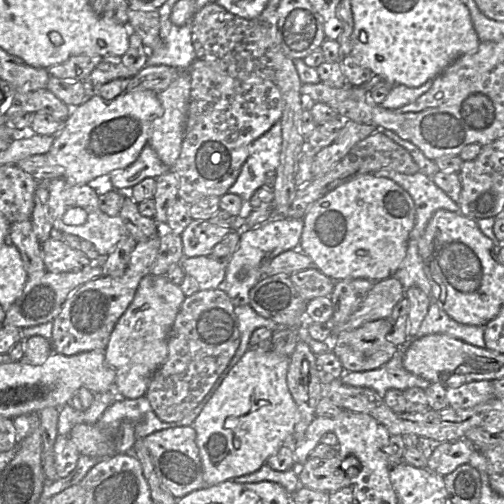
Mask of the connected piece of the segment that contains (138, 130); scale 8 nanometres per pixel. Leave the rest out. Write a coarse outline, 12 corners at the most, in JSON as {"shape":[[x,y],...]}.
{"shape":[[158,93],[71,108],[48,152],[85,185],[135,162]]}

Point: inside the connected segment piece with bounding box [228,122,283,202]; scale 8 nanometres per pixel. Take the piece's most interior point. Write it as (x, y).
(264, 155)

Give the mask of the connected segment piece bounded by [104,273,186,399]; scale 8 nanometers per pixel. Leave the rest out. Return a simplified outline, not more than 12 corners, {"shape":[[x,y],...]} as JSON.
{"shape":[[149,273],[104,349],[125,398],[168,357],[186,295]]}

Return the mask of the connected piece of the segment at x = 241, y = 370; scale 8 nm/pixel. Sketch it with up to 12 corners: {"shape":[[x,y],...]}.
{"shape":[[250,348],[195,419],[204,481],[259,470],[297,422],[290,358]]}

